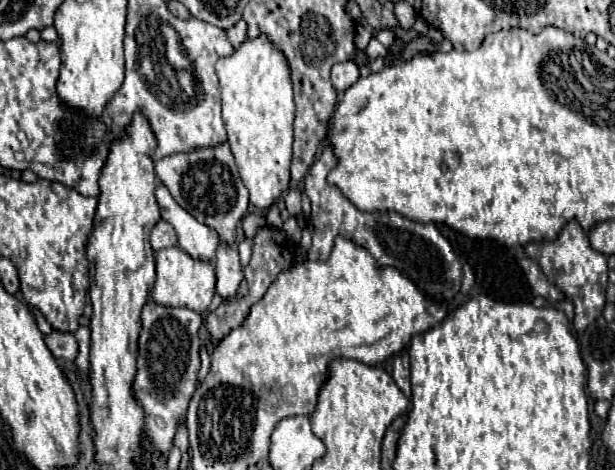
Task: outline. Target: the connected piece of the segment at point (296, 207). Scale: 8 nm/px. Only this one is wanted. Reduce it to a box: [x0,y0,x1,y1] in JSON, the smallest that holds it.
[285,189,301,217]

